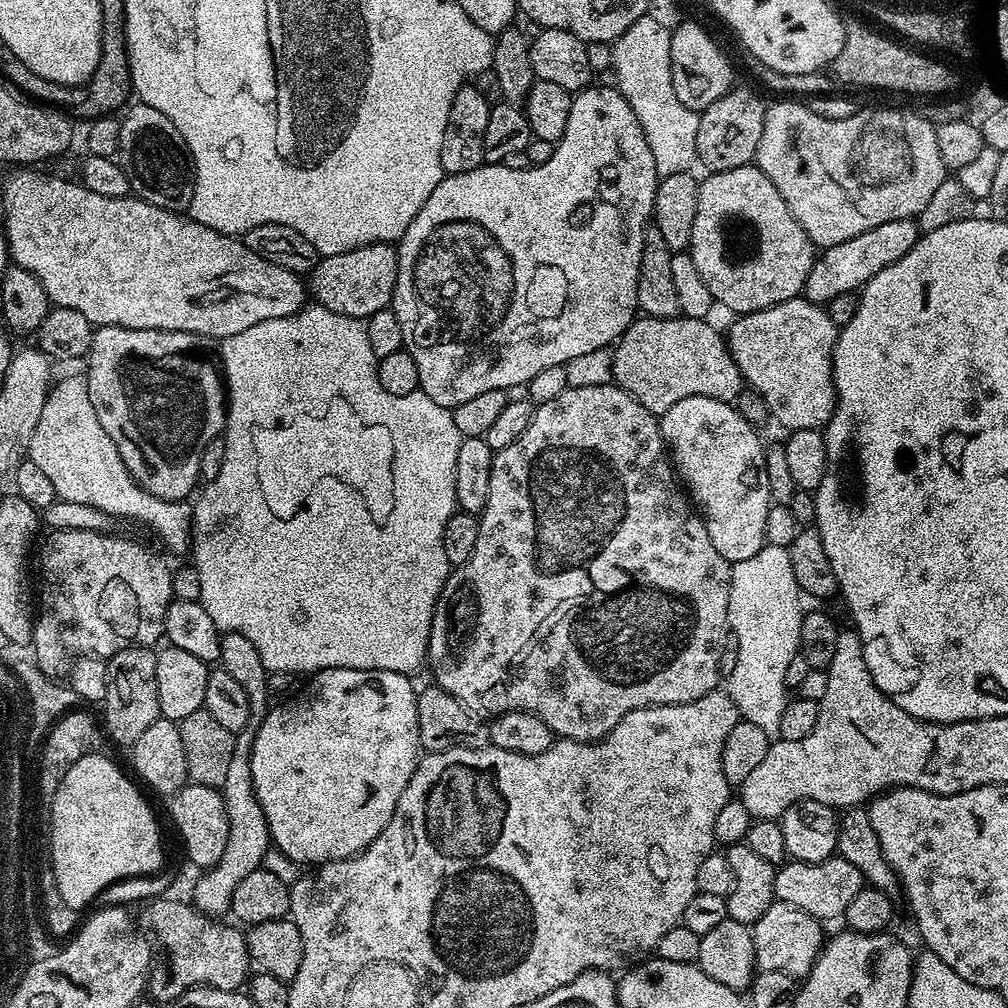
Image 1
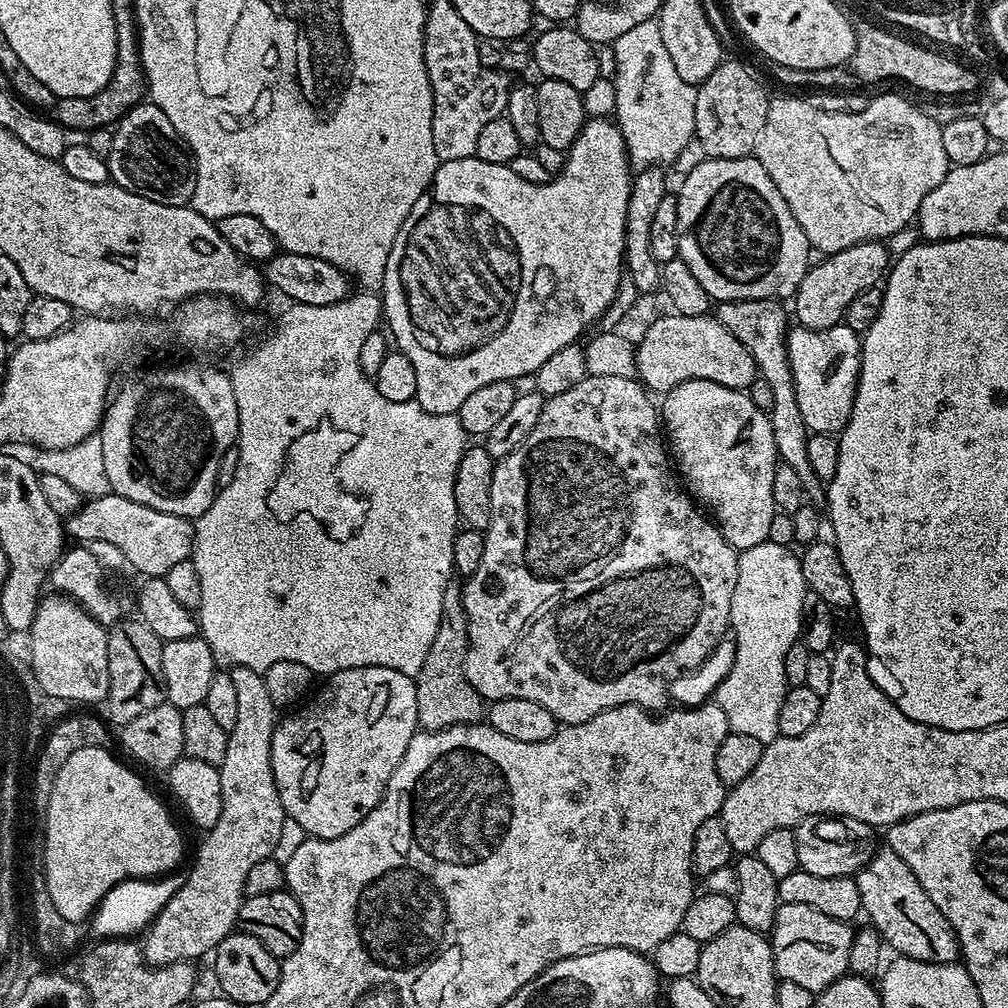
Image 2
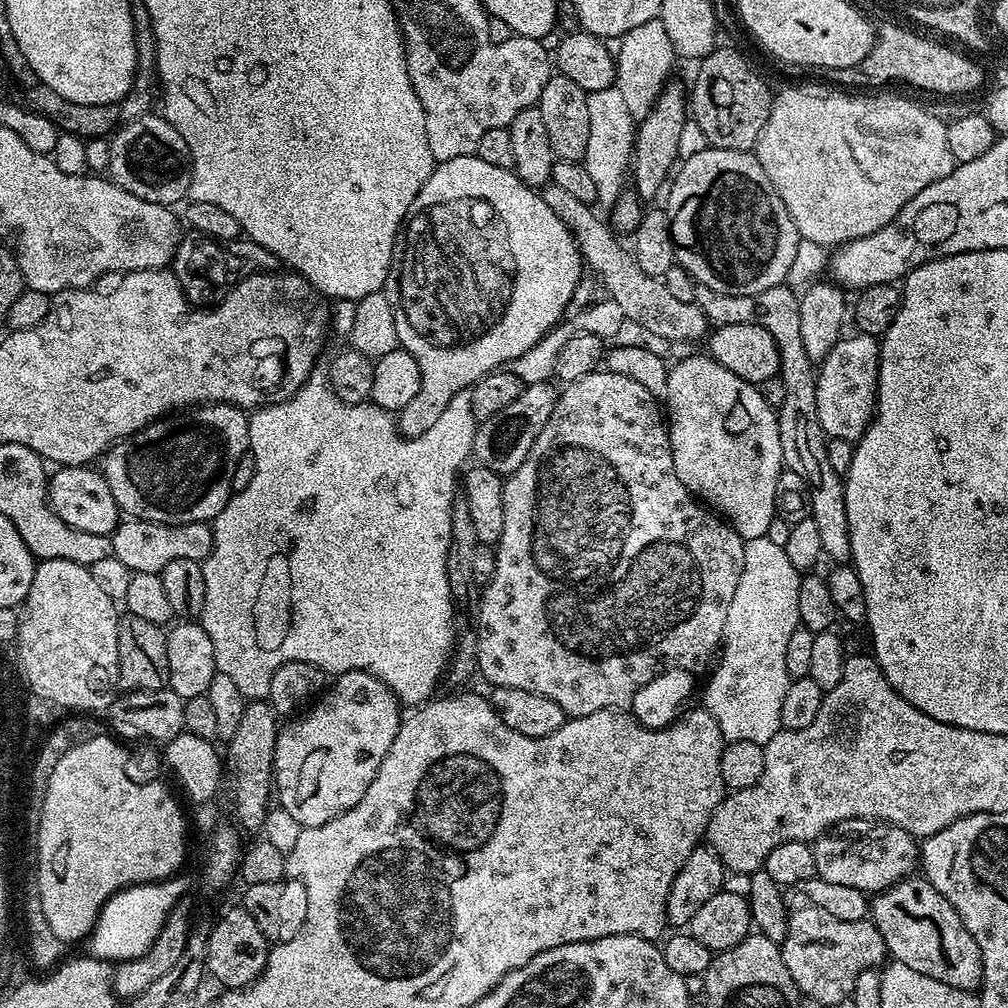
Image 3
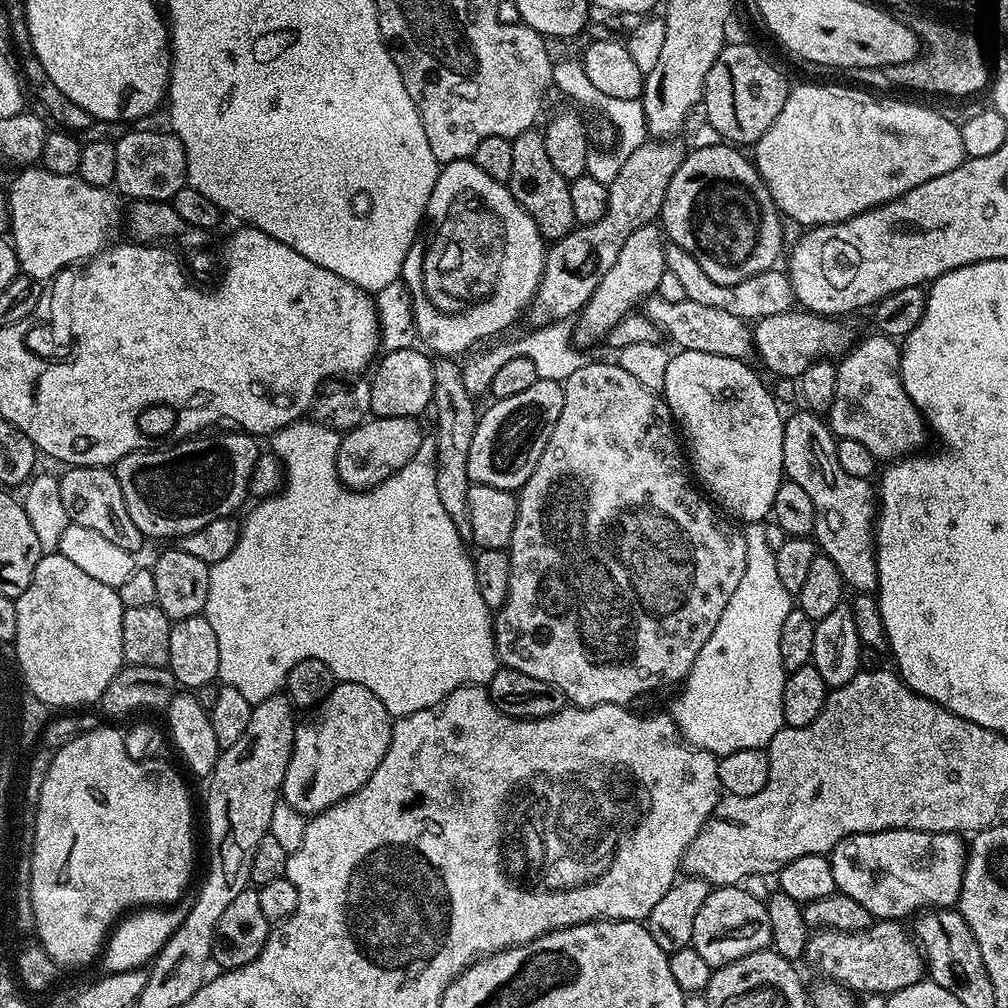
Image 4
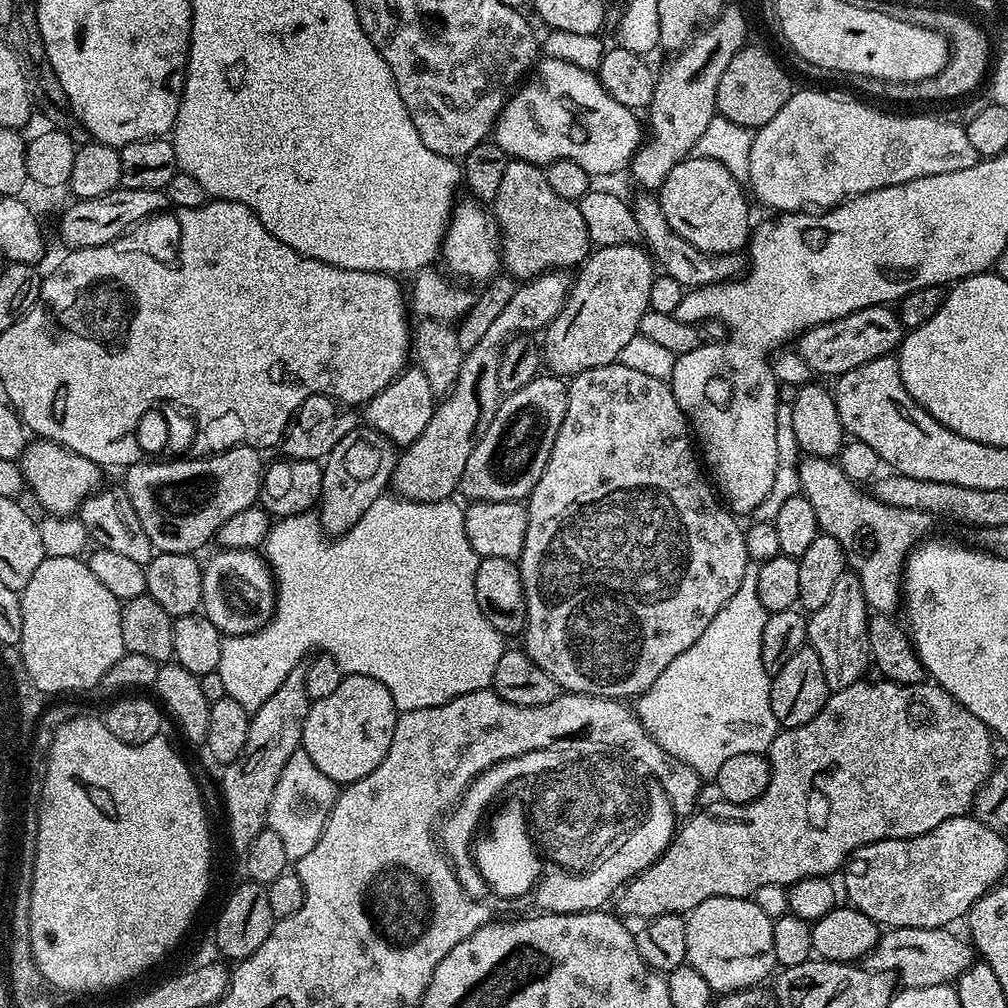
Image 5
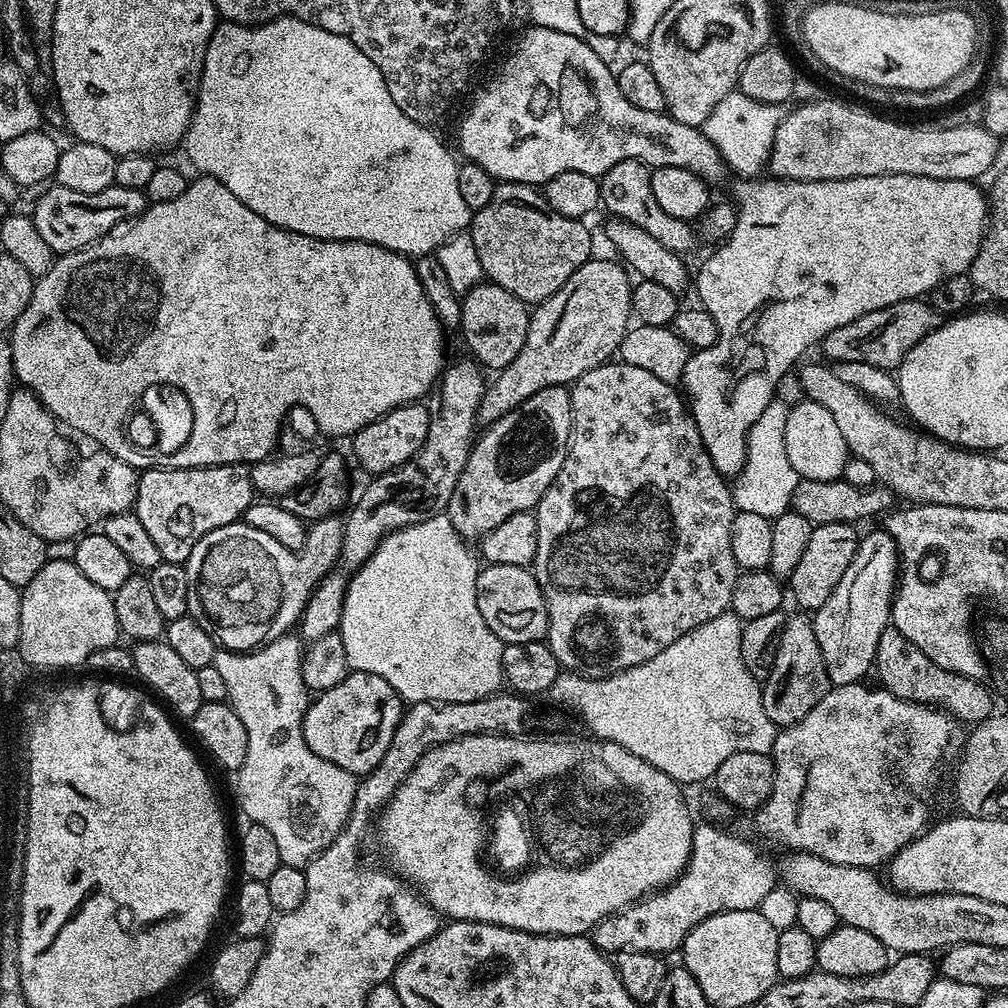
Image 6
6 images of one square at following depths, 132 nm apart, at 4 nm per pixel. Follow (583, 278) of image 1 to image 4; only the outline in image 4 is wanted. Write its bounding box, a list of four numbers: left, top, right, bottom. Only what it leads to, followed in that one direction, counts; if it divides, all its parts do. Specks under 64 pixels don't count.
[336,158,546,490]

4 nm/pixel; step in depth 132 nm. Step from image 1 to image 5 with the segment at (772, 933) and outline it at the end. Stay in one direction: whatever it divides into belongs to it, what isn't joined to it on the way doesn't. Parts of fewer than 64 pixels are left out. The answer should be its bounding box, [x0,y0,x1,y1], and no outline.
[866,927,974,988]

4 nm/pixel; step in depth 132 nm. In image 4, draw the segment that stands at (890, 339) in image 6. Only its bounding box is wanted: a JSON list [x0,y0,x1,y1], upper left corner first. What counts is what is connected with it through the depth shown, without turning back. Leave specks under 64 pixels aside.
[751,310,858,378]

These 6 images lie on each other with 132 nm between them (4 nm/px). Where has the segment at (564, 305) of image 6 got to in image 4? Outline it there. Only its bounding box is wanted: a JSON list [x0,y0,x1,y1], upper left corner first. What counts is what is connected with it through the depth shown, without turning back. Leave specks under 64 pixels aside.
[575,223,666,344]

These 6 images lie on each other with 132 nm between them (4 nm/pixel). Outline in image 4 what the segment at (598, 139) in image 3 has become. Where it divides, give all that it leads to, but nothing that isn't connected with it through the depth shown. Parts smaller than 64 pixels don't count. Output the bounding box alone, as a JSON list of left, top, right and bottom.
[552,59,649,185]

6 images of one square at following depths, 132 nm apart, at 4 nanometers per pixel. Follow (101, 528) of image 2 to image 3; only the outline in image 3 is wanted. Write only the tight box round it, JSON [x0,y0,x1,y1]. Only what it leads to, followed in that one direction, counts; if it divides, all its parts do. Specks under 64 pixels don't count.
[112,519,214,572]

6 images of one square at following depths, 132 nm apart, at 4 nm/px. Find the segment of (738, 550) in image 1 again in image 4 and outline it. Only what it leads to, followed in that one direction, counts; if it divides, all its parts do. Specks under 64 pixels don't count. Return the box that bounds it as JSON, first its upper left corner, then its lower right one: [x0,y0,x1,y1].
[662,350,785,525]

